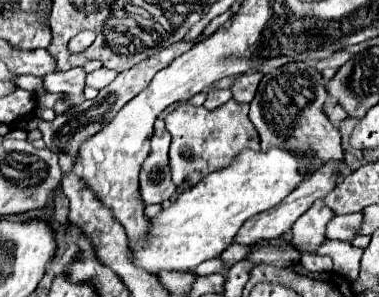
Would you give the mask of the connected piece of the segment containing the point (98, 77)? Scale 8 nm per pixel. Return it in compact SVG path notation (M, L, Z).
M100 67L100 69L92 71L92 73L88 73L86 85L88 85L88 87L94 87L94 89L104 89L106 85L110 85L110 83L114 81L114 77L116 77L114 71L110 71L110 69L106 69L106 67Z

